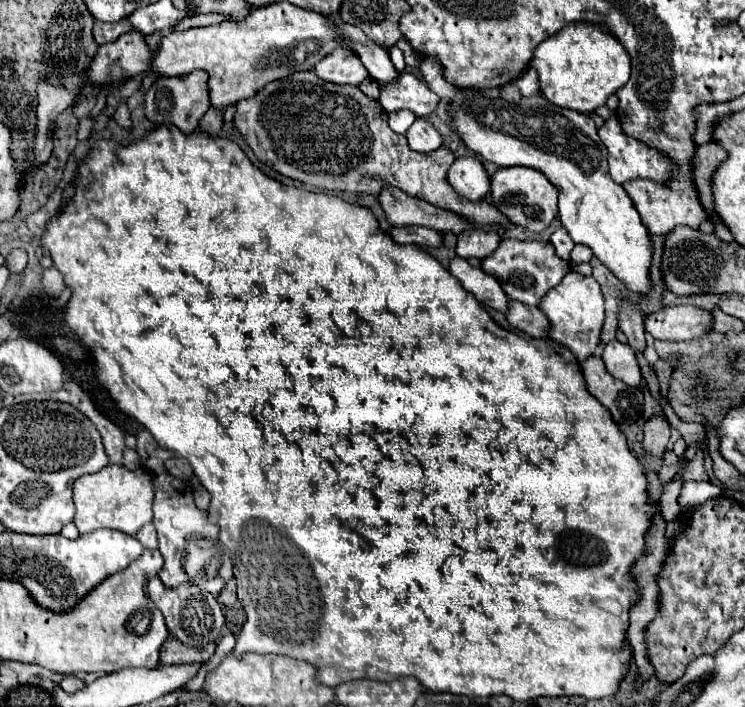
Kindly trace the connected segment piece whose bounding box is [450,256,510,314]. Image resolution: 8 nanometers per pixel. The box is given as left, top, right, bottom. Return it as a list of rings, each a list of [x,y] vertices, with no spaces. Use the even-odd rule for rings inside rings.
[[[456,256],[450,262],[450,274],[456,276],[460,280],[460,284],[470,294],[474,294],[474,298],[478,302],[482,302],[502,314],[508,314],[510,298],[500,288],[500,282],[496,278],[492,278],[490,274],[486,274],[482,268],[474,268],[464,258]]]

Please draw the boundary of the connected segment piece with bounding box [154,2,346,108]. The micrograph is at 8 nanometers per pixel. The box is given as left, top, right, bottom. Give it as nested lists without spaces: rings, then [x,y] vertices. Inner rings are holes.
[[[278,2],[278,4],[254,8],[244,22],[220,22],[214,26],[168,34],[162,40],[160,52],[156,54],[154,70],[158,70],[164,76],[180,76],[194,70],[206,70],[210,74],[208,86],[210,86],[212,106],[226,108],[228,104],[236,104],[240,98],[250,98],[252,94],[256,94],[256,90],[260,90],[260,86],[272,80],[286,78],[288,74],[300,70],[312,70],[326,54],[342,46],[342,38],[346,38],[346,34],[330,18],[316,14],[312,10],[298,8],[290,2]]]

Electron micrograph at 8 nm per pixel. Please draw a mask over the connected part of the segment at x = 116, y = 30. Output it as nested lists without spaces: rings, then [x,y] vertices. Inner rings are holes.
[[[128,20],[118,22],[116,26],[108,26],[104,22],[96,22],[96,26],[94,26],[94,38],[96,38],[98,44],[106,44],[106,42],[114,42],[120,34],[124,34],[128,30],[134,30]]]

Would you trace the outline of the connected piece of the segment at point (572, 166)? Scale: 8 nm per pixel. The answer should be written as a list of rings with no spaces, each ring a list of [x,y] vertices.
[[[456,94],[452,100],[452,114],[454,114],[454,128],[466,142],[466,146],[486,160],[498,164],[500,168],[506,166],[528,166],[540,170],[556,188],[558,188],[558,212],[560,222],[568,230],[570,238],[576,244],[588,244],[596,258],[636,296],[648,298],[652,290],[650,284],[650,266],[654,256],[654,246],[650,240],[650,232],[644,226],[640,214],[636,214],[632,200],[628,198],[624,186],[612,182],[608,174],[608,160],[606,160],[606,146],[598,140],[598,128],[588,114],[580,114],[576,110],[560,108],[546,98],[522,98],[518,104],[510,104],[502,98],[474,98],[466,102],[462,94]]]

